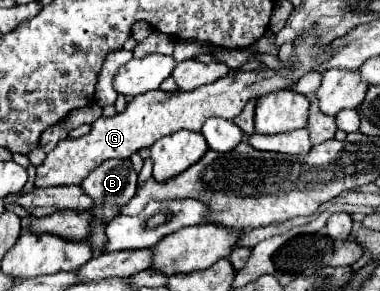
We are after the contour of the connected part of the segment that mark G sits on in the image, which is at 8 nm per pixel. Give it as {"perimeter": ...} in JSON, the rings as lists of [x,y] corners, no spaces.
{"perimeter":[[[303,39],[303,43],[299,43],[299,47],[295,47],[293,51],[293,69],[291,69],[291,77],[285,77],[283,71],[275,71],[275,75],[271,75],[271,79],[263,79],[263,75],[251,75],[251,73],[243,73],[239,75],[239,71],[227,75],[227,79],[219,79],[207,87],[197,87],[195,91],[173,91],[173,93],[165,93],[165,91],[149,91],[149,93],[143,93],[139,97],[135,97],[127,109],[123,113],[117,113],[115,117],[99,117],[95,121],[95,125],[91,125],[91,131],[79,139],[63,139],[57,143],[57,147],[53,151],[47,153],[45,161],[37,167],[37,177],[35,177],[35,185],[37,187],[57,187],[57,185],[81,185],[81,181],[87,177],[87,171],[91,171],[93,167],[97,167],[99,163],[107,161],[107,159],[127,159],[129,155],[133,155],[135,151],[141,151],[141,149],[149,149],[157,139],[165,137],[165,135],[171,135],[175,131],[181,131],[181,129],[187,129],[187,131],[201,131],[203,123],[209,119],[209,117],[223,117],[223,119],[233,119],[237,117],[245,103],[249,99],[257,99],[257,97],[263,97],[267,93],[273,93],[277,89],[283,89],[283,87],[291,87],[301,75],[305,75],[311,67],[315,67],[315,59],[327,59],[327,51],[325,47],[319,47],[315,45],[315,39]]]}

